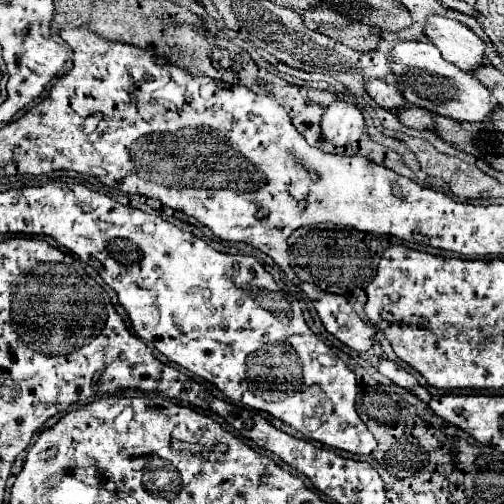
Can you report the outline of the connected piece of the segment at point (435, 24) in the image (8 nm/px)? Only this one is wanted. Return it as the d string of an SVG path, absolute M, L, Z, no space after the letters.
M434 16L426 22L428 40L442 52L448 62L454 62L460 70L474 72L484 64L486 44L464 24Z

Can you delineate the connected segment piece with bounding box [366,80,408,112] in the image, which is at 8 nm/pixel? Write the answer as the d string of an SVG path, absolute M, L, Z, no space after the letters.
M366 82L366 92L378 102L380 108L386 110L398 110L398 106L406 106L406 98L402 98L402 92L396 86L390 86L386 82Z

